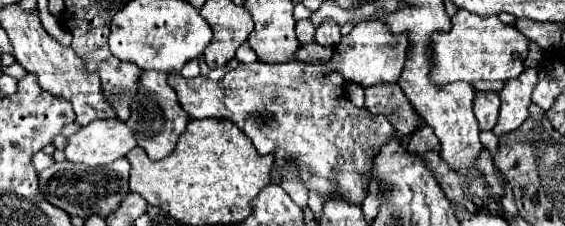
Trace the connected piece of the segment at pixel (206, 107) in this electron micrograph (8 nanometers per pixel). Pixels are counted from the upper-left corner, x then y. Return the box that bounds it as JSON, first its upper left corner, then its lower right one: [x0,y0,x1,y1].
[168,20,408,208]

